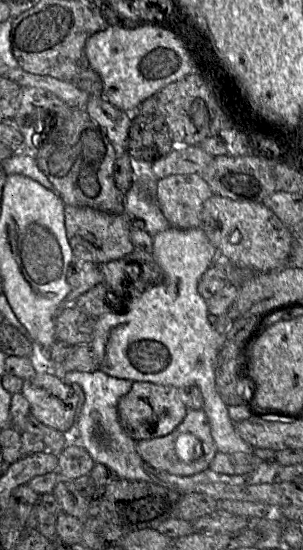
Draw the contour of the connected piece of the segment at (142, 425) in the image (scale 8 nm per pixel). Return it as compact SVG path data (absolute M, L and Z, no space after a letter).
M134 381L130 391L118 403L119 421L134 441L168 435L183 421L186 414L187 408L181 399L180 389L172 385Z

